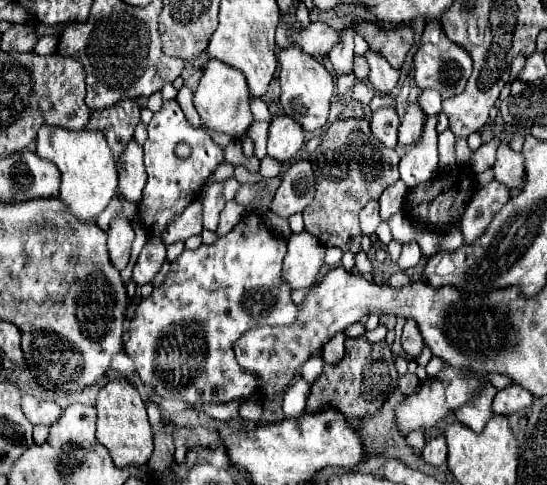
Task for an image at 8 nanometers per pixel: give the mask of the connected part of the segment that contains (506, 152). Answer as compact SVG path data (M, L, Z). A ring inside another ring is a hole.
M502 143L498 149L498 159L494 163L494 175L500 183L508 185L510 189L520 189L526 175L526 163L522 155L512 151L506 143Z

